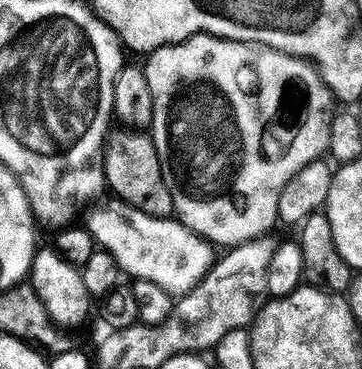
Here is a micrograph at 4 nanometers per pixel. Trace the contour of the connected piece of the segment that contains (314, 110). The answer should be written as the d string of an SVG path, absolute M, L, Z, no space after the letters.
M194 34L183 42L170 42L167 46L151 50L145 59L144 69L148 76L148 88L152 88L154 105L154 115L148 133L154 140L164 184L168 184L168 192L172 196L174 214L178 221L185 224L199 239L218 248L238 246L241 242L251 242L254 238L269 235L270 229L278 222L278 201L280 192L284 192L284 184L288 184L288 180L292 180L292 176L296 176L300 168L319 161L328 151L328 128L332 128L336 99L318 75L317 69L305 58L296 58L270 46L259 46L257 42L233 42L211 34Z

